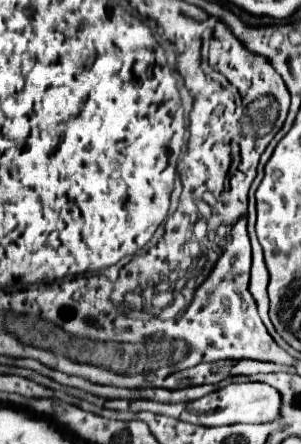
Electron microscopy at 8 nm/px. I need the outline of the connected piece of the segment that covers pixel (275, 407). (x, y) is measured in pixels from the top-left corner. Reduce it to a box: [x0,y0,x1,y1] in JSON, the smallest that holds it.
[130,383,282,425]

